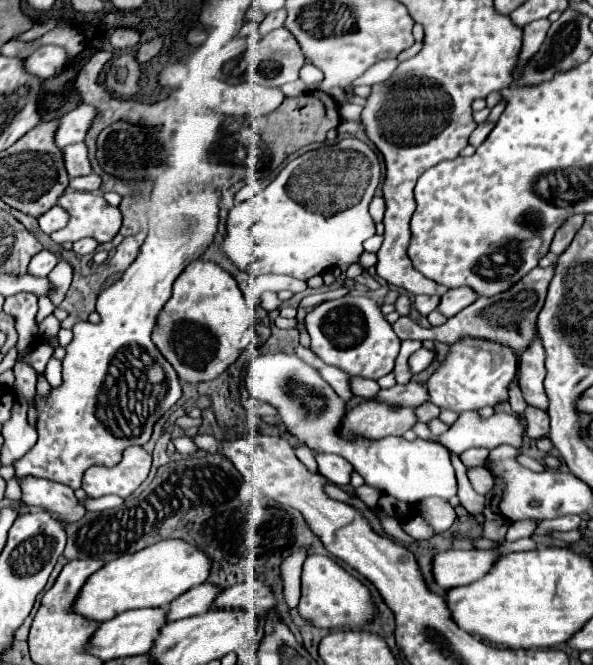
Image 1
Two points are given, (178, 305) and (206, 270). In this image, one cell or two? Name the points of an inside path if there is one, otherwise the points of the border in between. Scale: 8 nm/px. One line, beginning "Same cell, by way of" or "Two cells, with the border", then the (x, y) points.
Same cell, by way of (181, 306)

